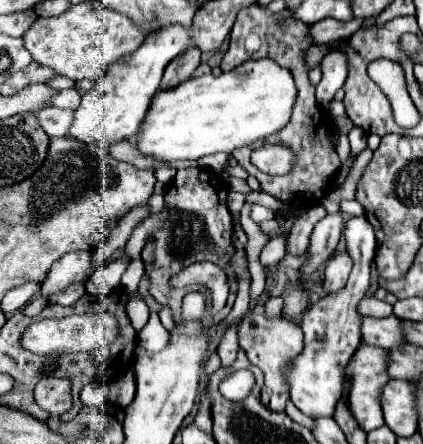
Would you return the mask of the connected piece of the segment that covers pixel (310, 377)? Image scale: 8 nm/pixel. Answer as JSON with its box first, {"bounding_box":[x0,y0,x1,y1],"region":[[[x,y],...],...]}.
{"bounding_box":[285,217,377,417],"region":[[[365,217],[347,219],[343,237],[347,243],[347,253],[355,263],[349,283],[337,295],[319,299],[307,309],[307,313],[303,313],[301,327],[305,333],[305,347],[301,355],[297,355],[285,371],[285,377],[291,387],[291,401],[295,403],[295,407],[299,407],[299,411],[303,411],[309,417],[335,415],[335,407],[343,395],[343,369],[361,343],[361,315],[357,311],[357,305],[369,289],[371,263],[375,257],[377,243],[373,227]]]}

